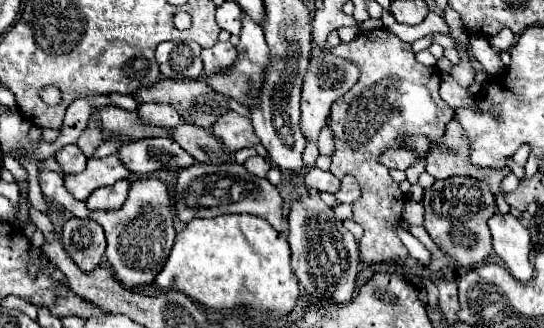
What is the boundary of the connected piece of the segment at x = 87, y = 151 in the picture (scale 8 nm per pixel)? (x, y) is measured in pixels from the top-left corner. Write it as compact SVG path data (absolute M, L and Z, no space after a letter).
M96 111L91 115L86 129L77 140L77 145L87 158L91 158L96 149L106 141L101 133L101 123L96 115Z

